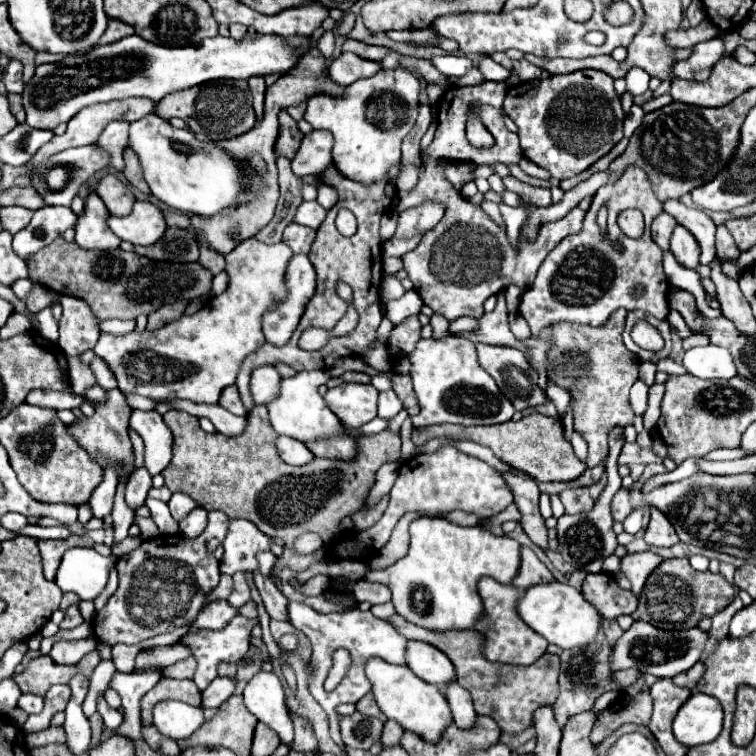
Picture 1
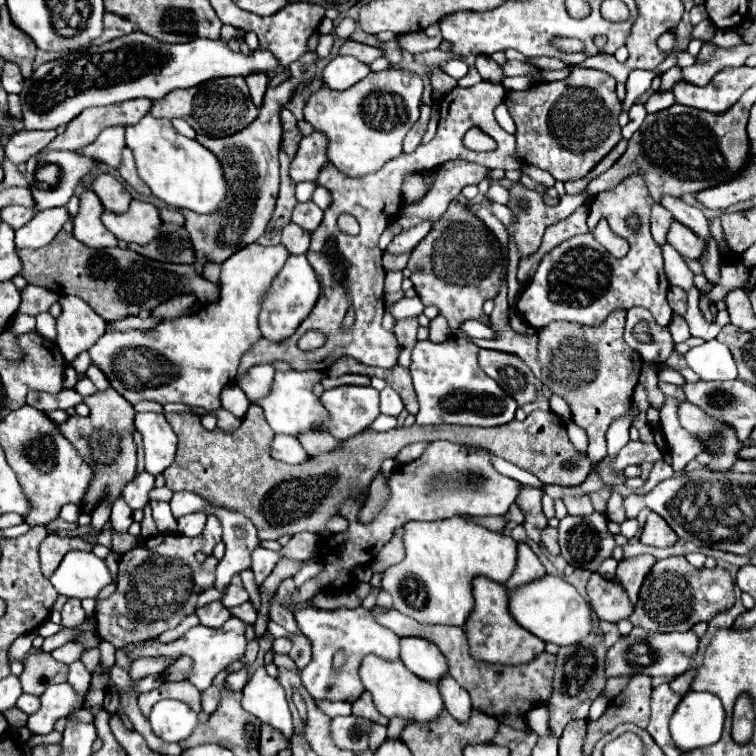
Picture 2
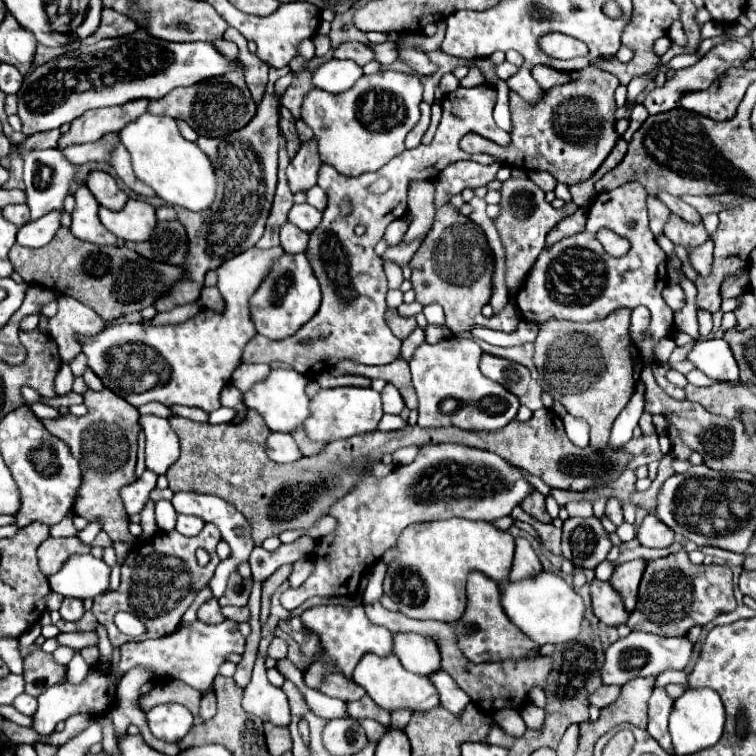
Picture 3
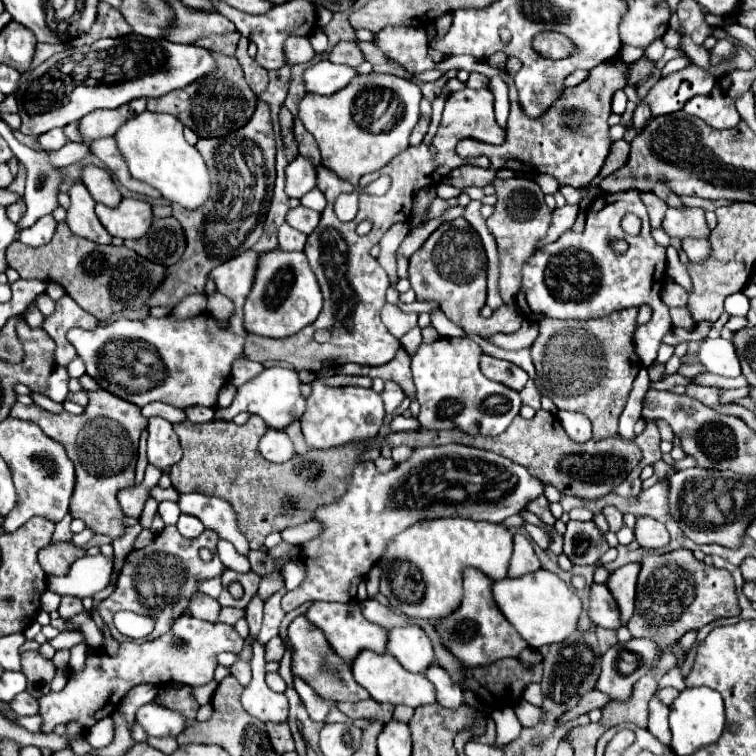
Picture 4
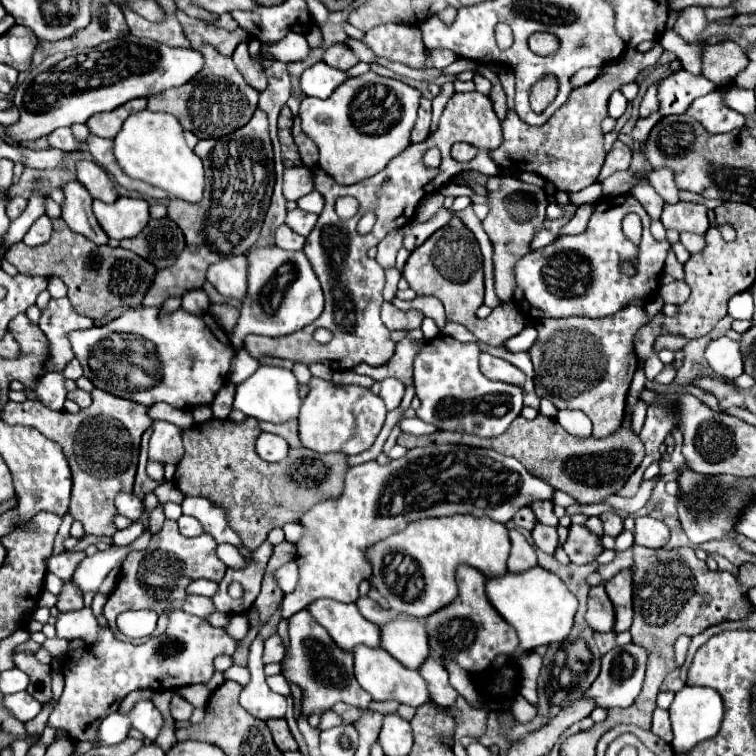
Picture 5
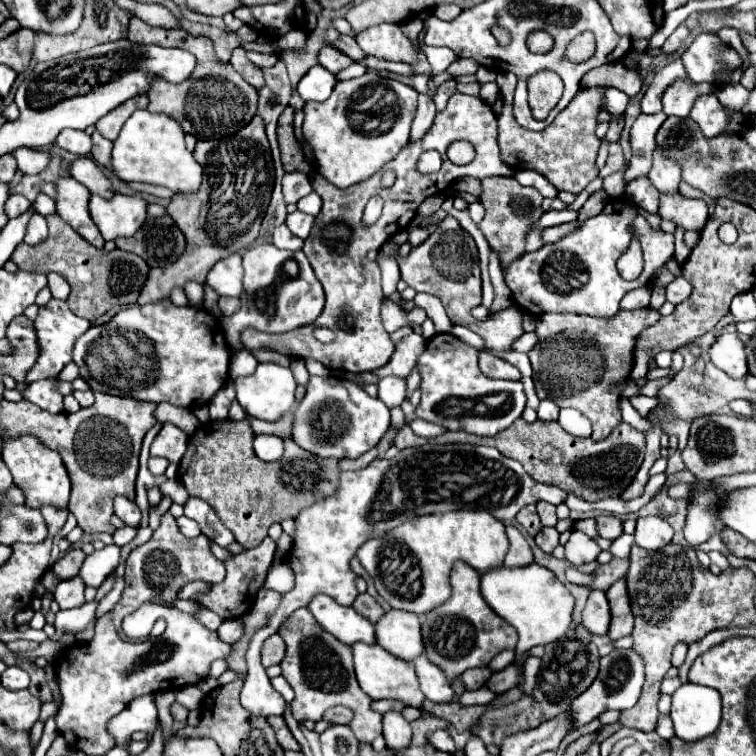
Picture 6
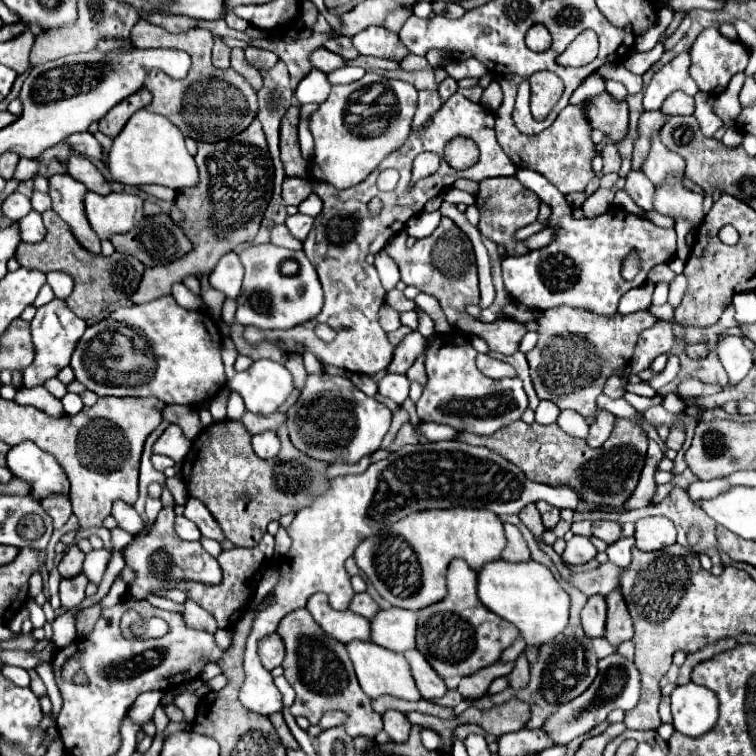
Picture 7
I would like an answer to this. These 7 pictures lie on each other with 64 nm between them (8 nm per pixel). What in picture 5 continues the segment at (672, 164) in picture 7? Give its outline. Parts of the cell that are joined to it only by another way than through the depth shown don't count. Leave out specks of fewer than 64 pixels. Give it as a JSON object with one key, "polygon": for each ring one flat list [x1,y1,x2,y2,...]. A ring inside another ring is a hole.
{"polygon":[[654,168,648,174,648,180,666,202,678,202,678,190,674,188,674,172,670,168]]}

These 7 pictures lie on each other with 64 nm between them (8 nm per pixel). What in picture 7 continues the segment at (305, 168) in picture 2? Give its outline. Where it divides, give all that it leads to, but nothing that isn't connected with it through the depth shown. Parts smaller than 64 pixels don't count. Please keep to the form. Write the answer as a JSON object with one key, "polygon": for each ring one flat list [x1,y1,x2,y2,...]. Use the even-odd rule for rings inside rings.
{"polygon":[[286,178,282,184,282,200,286,206,300,206,312,194,312,184,304,178]]}

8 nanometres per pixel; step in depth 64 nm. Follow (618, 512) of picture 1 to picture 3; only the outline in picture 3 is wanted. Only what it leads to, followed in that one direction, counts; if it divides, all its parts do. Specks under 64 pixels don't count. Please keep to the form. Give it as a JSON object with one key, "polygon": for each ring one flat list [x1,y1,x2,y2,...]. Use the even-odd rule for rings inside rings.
{"polygon":[[616,498,608,500,608,504,606,504,606,516,612,520,614,526,620,526,624,522,624,518,622,518,622,506,620,506,620,502]]}

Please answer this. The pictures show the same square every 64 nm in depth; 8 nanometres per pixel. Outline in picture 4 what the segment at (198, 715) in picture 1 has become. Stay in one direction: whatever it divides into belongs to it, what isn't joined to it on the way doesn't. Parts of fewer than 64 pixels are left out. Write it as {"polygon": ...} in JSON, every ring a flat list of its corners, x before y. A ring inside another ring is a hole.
{"polygon":[[144,704,136,710,136,724,142,726,148,736,178,736,186,726,186,718,170,708]]}

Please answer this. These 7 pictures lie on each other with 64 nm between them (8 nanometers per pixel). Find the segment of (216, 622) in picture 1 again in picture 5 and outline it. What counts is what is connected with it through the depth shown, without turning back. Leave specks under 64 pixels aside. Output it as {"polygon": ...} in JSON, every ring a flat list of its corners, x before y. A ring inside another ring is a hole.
{"polygon":[[186,596,184,604,182,604,182,610,204,618,204,616,212,614,216,608,212,606,212,600,206,598,206,596]]}

